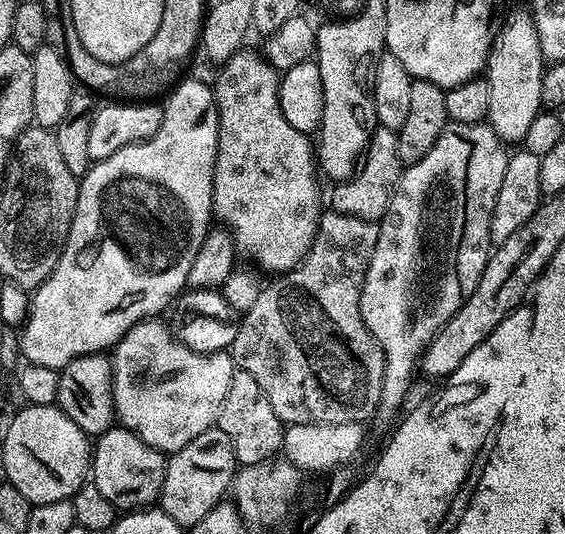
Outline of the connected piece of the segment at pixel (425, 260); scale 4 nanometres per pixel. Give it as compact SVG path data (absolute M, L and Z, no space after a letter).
M483 121L471 124L448 122L433 149L429 149L419 163L410 164L400 174L391 203L379 223L377 245L363 282L361 317L383 350L383 398L388 403L401 404L411 383L411 373L416 371L424 349L458 309L458 283L454 273L458 239L423 239L419 227L427 227L427 223L423 223L423 215L419 215L419 203L423 203L423 199L419 199L419 187L423 187L423 179L431 175L431 183L435 183L435 207L441 208L439 199L443 199L449 212L451 199L457 201L463 189L464 164L467 163L467 151L471 151L471 143L463 143L459 135L492 135L494 132Z

